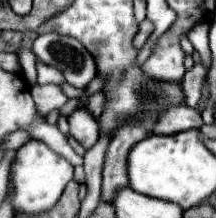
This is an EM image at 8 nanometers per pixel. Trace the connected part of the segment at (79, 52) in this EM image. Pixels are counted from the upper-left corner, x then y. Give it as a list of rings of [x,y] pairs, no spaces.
[[[57,32],[37,34],[33,42],[33,54],[43,64],[59,68],[71,86],[83,88],[97,76],[95,58],[87,52],[87,48],[67,44],[63,34]]]

